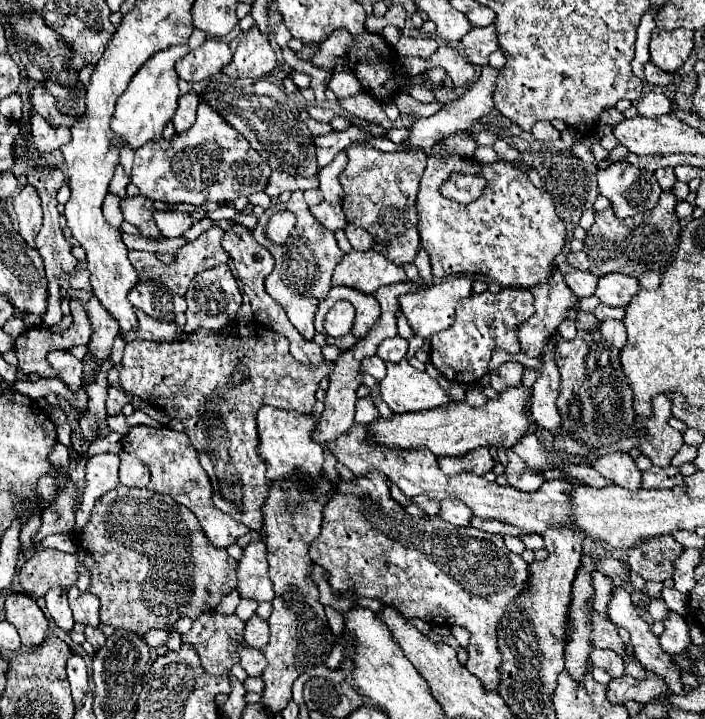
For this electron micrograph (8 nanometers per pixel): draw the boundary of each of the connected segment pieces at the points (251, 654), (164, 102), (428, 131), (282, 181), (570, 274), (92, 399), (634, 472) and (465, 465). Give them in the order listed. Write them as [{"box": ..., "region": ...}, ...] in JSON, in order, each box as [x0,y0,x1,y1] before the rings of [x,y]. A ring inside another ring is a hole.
[{"box":[240,646,266,676],"region":[[[246,646],[240,652],[240,664],[248,672],[248,676],[258,676],[258,672],[266,668],[266,656],[262,654],[262,650]]]},{"box":[112,44,190,148],"region":[[[188,44],[170,46],[168,50],[162,50],[154,54],[130,80],[126,92],[116,102],[116,112],[112,118],[112,128],[118,132],[126,144],[132,148],[140,148],[148,140],[158,140],[162,136],[162,128],[166,122],[172,120],[176,108],[178,108],[178,72],[176,62],[190,52]]]},{"box":[402,66,500,150],"region":[[[484,66],[482,72],[480,72],[480,78],[478,78],[456,102],[452,100],[452,102],[444,104],[436,114],[418,120],[418,122],[410,128],[410,136],[408,136],[402,144],[404,144],[404,146],[410,146],[410,148],[430,150],[438,140],[448,138],[448,136],[452,136],[454,132],[470,132],[472,126],[474,126],[480,118],[484,118],[484,116],[488,116],[490,112],[494,112],[494,100],[492,100],[492,96],[494,96],[494,86],[496,86],[498,74],[500,74],[500,70],[496,70],[496,68],[492,68],[492,66]]]},{"box":[264,172,320,198],"region":[[[272,172],[268,184],[264,186],[264,192],[270,198],[278,198],[282,192],[290,190],[308,190],[308,188],[320,188],[320,180],[318,176],[312,178],[302,178],[302,176],[288,176],[284,172]]]},{"box":[558,262,598,298],"region":[[[568,262],[558,264],[558,268],[560,268],[562,276],[564,276],[564,282],[570,286],[570,290],[572,290],[578,298],[594,296],[596,284],[598,284],[598,276],[594,276],[594,274],[590,274],[590,272],[574,270],[574,268],[570,268]]]},{"box":[80,354,114,444],"region":[[[86,354],[82,364],[84,364],[82,384],[86,386],[88,402],[86,402],[86,412],[80,414],[80,432],[82,432],[82,438],[86,440],[86,444],[92,444],[98,438],[106,438],[110,434],[108,422],[106,422],[106,418],[108,418],[108,414],[106,414],[106,390],[108,390],[108,372],[114,368],[114,362],[110,358],[98,360],[94,354]]]},{"box":[594,454,642,492],"region":[[[606,454],[594,462],[594,468],[612,484],[622,486],[630,492],[642,490],[642,472],[636,468],[628,454]]]},{"box":[438,448,494,476],"region":[[[476,448],[474,452],[468,452],[464,456],[456,456],[456,458],[440,458],[438,462],[440,462],[442,472],[448,476],[456,476],[456,474],[484,476],[486,472],[490,472],[494,468],[494,460],[492,460],[488,448]]]}]

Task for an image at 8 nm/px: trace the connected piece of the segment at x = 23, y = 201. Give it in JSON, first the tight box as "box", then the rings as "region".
{"box":[14,184,42,246],"region":[[[26,184],[20,194],[14,198],[14,212],[18,216],[20,234],[22,238],[34,246],[34,238],[42,226],[42,204],[36,188],[32,184]]]}

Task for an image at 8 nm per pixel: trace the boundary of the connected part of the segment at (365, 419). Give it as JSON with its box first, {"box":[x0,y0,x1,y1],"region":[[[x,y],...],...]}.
{"box":[356,396,380,424],"region":[[[366,396],[366,398],[360,398],[356,402],[356,424],[372,424],[380,418],[380,412],[376,410],[374,402],[372,402],[372,396]]]}

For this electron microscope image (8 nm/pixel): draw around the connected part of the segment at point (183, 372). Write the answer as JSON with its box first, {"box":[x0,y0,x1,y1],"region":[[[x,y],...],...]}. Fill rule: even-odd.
{"box":[120,322,334,532],"region":[[[234,322],[220,330],[196,328],[194,332],[190,332],[188,340],[174,344],[156,344],[146,340],[128,342],[120,370],[120,382],[124,390],[140,396],[144,402],[156,408],[162,406],[170,416],[176,416],[184,424],[184,432],[196,448],[202,468],[210,476],[214,488],[214,504],[222,512],[228,512],[234,520],[240,520],[248,528],[260,532],[260,508],[266,502],[268,480],[266,464],[258,452],[260,436],[256,428],[256,412],[268,402],[282,402],[282,408],[310,414],[316,402],[320,380],[332,370],[334,366],[330,362],[324,366],[306,366],[294,360],[294,356],[288,352],[288,340],[284,336],[278,336],[278,332],[274,332],[272,328],[262,326],[260,322]]]}

